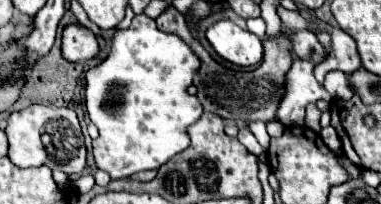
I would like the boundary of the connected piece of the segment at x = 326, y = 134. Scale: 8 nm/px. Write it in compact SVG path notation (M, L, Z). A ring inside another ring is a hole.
M327 126L327 128L323 128L321 132L321 138L323 138L323 142L335 152L335 154L341 154L341 140L339 140L339 136L337 136L337 132L333 130L333 126Z

